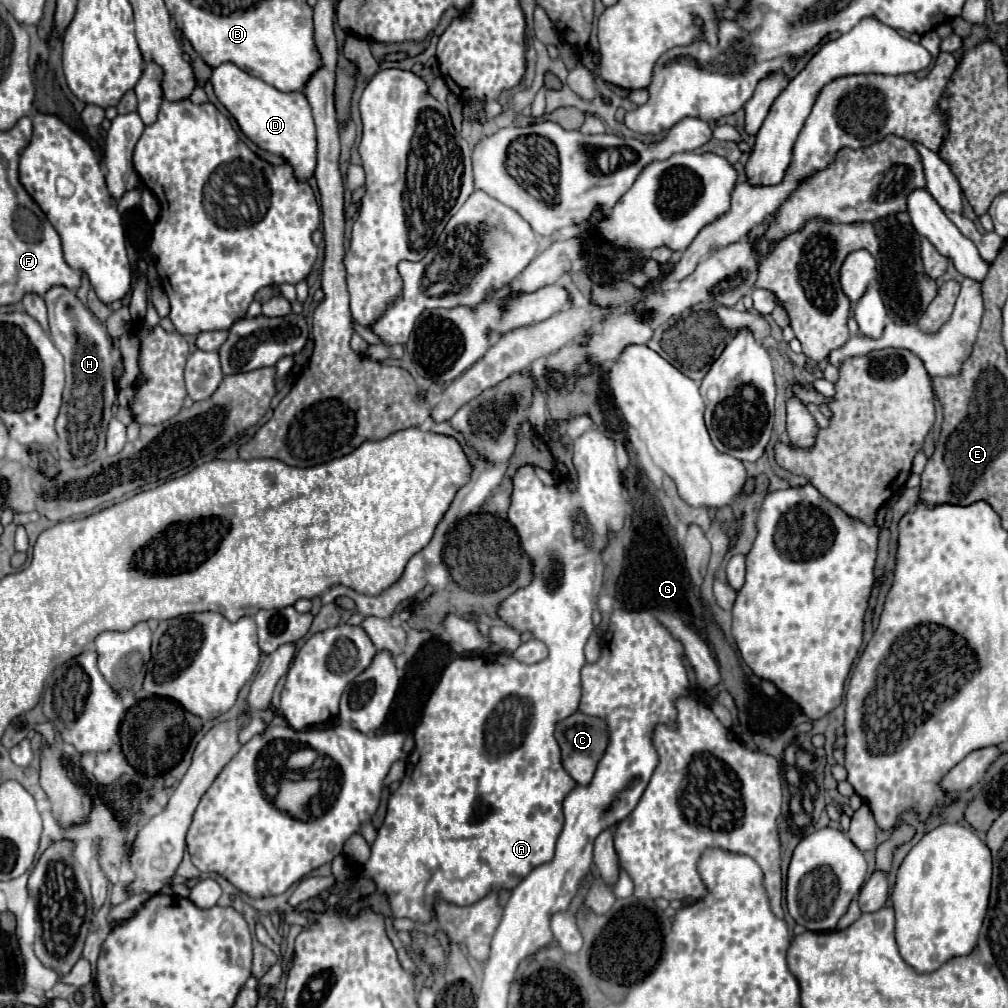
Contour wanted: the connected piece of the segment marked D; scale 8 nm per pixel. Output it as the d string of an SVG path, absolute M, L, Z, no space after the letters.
M234 63L212 69L212 85L220 103L238 121L242 133L260 149L280 155L294 167L296 181L308 181L316 169L316 129L304 93L282 93L272 85L248 75Z

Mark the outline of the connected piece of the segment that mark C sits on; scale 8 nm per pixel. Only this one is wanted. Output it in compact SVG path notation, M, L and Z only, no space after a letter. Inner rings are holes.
M580 711L572 713L570 717L566 717L564 721L558 721L556 723L556 731L554 731L554 737L560 745L560 751L562 751L562 765L566 769L566 773L580 785L588 785L590 779L594 777L594 771L596 771L596 763L598 759L602 757L606 745L608 745L608 727L602 719L598 717L590 717L590 715L584 715Z

